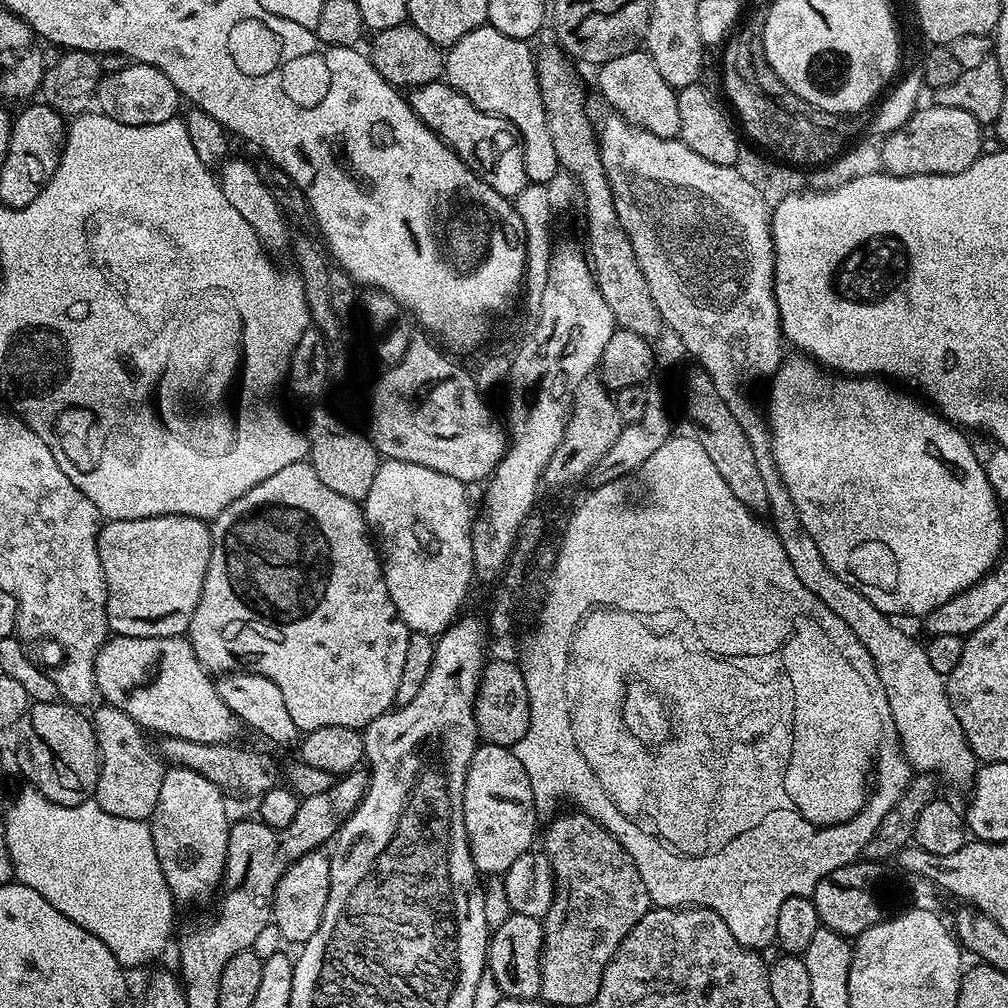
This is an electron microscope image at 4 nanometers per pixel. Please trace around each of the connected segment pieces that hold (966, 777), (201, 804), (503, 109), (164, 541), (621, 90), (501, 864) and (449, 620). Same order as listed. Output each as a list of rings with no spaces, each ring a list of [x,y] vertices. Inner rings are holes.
[[[795,516],[789,520],[792,531],[789,534],[781,533],[779,537],[790,564],[794,566],[794,572],[801,576],[802,586],[806,586],[810,594],[822,598],[822,602],[826,602],[826,606],[830,606],[830,610],[834,610],[834,614],[838,614],[838,618],[842,618],[842,622],[854,630],[858,642],[862,642],[870,658],[874,658],[880,691],[886,694],[886,702],[890,702],[890,714],[894,718],[896,733],[909,765],[917,773],[931,774],[956,788],[963,784],[964,787],[971,785],[976,778],[978,761],[962,730],[962,722],[954,718],[945,677],[940,676],[934,666],[930,666],[927,647],[923,643],[919,644],[914,637],[907,636],[896,625],[899,623],[878,610],[874,602],[870,602],[860,592],[855,592],[846,582],[842,582],[842,578],[833,574],[810,534],[806,534],[802,520]]]
[[[179,766],[169,767],[165,771],[161,793],[150,821],[151,837],[154,838],[155,850],[162,872],[166,875],[167,885],[170,886],[173,899],[179,903],[202,900],[211,893],[213,895],[221,885],[231,828],[228,802],[225,800],[221,789],[200,772]]]
[[[485,26],[470,30],[457,44],[447,49],[444,76],[478,110],[506,118],[512,123],[524,146],[526,174],[533,185],[551,185],[561,171],[554,142],[550,142],[550,126],[546,126],[546,110],[542,106],[540,79],[536,76],[536,57],[529,41],[515,40],[497,28]]]
[[[193,516],[109,520],[96,541],[106,582],[104,609],[109,633],[130,638],[184,636],[210,566],[211,527]]]
[[[637,50],[630,54],[622,54],[618,58],[610,58],[599,65],[596,84],[604,91],[613,113],[619,114],[642,132],[649,132],[663,140],[674,140],[679,137],[677,89],[671,88],[658,74],[658,69],[647,51]]]
[[[487,742],[481,743],[477,747],[466,774],[462,810],[464,811],[466,838],[477,872],[504,874],[518,858],[533,847],[532,839],[536,836],[536,819],[538,819],[536,803],[534,794],[530,790],[530,778],[526,778],[526,770],[522,766],[522,762],[518,762],[512,748],[503,748]]]
[[[385,459],[378,474],[374,474],[374,486],[370,486],[370,494],[366,494],[362,501],[364,519],[368,521],[369,529],[378,537],[384,581],[390,590],[396,613],[402,617],[408,629],[433,638],[439,637],[461,615],[460,607],[468,596],[468,587],[474,581],[474,508],[472,512],[464,488],[465,481],[450,478],[450,474],[442,474],[438,470],[430,470],[430,466]]]

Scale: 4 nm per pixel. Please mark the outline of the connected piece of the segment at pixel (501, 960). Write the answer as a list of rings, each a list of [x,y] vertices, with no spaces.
[[[512,912],[491,933],[488,941],[486,968],[489,973],[500,975],[498,983],[505,997],[534,1000],[540,996],[542,986],[543,953],[544,925],[542,920],[538,917],[527,917],[522,913]]]

